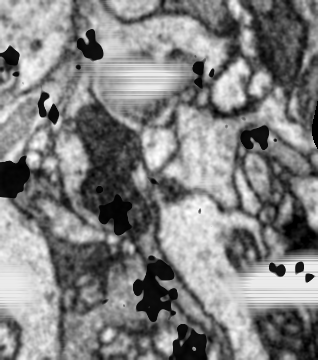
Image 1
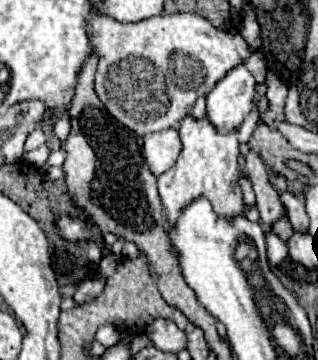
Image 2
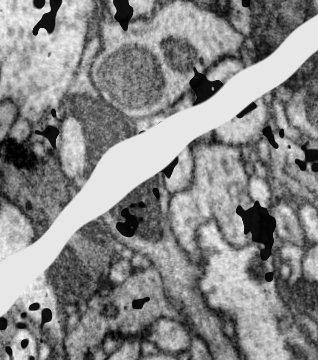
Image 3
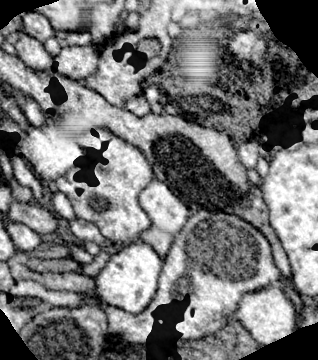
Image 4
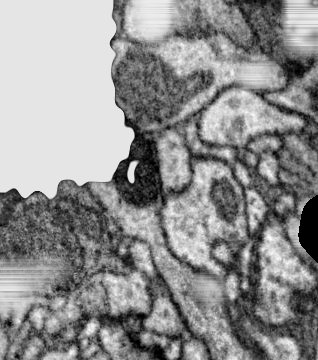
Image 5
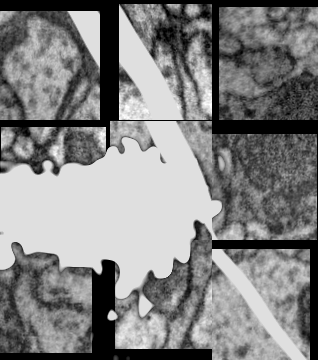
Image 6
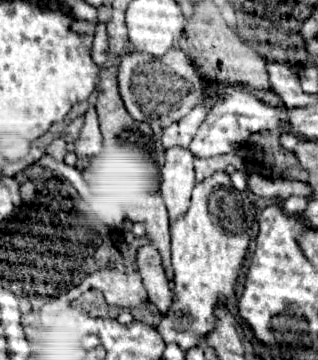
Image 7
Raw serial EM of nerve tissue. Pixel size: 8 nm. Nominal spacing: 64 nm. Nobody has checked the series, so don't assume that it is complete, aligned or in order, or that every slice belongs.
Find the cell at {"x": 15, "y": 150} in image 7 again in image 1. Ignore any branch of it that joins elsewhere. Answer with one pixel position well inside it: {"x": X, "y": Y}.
{"x": 41, "y": 138}

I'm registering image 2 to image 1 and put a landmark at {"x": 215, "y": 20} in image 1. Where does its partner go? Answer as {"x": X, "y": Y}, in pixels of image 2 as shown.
{"x": 215, "y": 20}

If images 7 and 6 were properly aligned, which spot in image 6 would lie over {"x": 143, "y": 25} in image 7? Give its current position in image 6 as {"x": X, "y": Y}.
{"x": 149, "y": 329}

